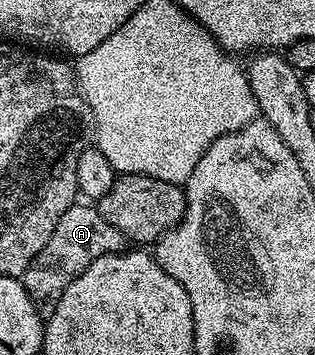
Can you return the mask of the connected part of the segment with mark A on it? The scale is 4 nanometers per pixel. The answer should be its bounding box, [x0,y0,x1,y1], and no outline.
[21,204,128,316]

